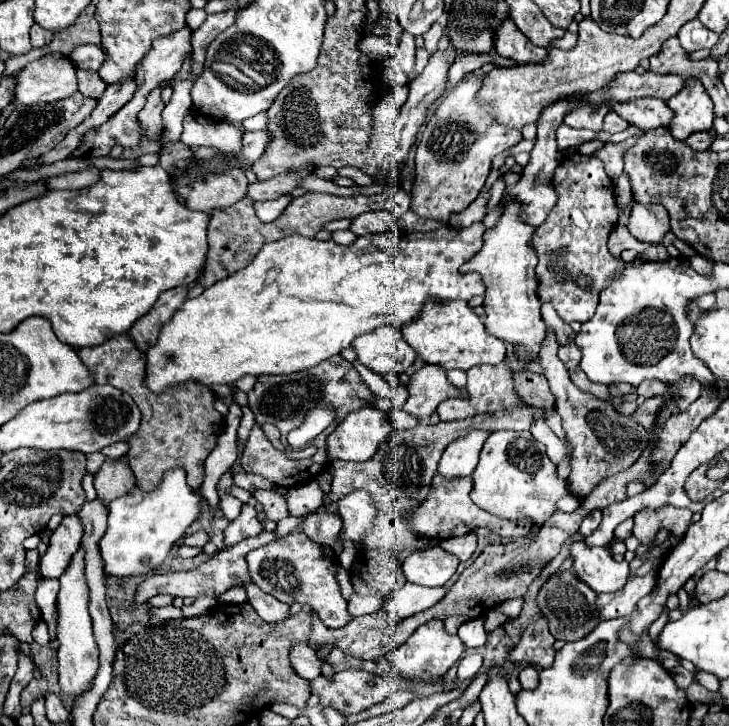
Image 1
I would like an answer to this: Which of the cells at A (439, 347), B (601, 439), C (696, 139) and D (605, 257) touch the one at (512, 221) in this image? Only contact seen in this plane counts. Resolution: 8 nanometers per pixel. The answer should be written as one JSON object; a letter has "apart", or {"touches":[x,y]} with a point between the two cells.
{"A":{"touches":[490,333]},"B":{"touches":[541,342]},"C":"apart","D":{"touches":[537,264]}}

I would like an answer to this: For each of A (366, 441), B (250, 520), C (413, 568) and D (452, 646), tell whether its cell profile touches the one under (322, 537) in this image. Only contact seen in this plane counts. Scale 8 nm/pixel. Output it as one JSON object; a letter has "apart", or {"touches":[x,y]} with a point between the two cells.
{"A":"apart","B":"apart","C":"apart","D":"apart"}

